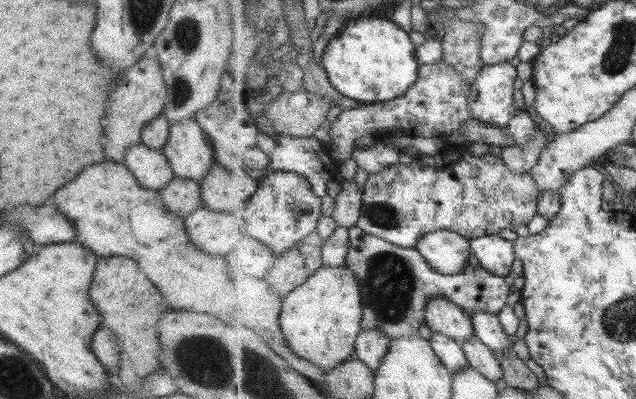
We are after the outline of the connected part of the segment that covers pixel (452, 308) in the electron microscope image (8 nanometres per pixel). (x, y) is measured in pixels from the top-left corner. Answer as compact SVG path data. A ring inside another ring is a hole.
M435 295L433 299L429 299L429 302L425 311L425 319L432 331L443 333L461 345L467 339L476 336L471 315L453 301L449 301L447 297Z

